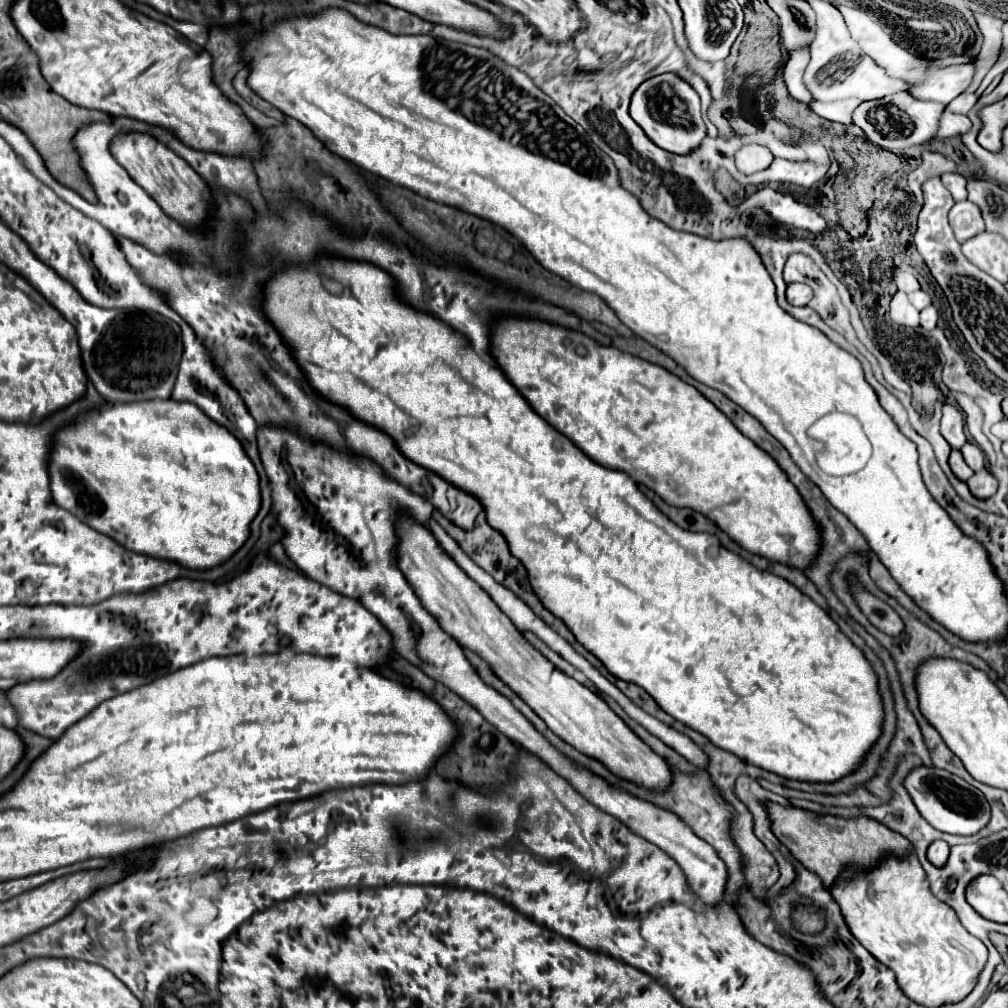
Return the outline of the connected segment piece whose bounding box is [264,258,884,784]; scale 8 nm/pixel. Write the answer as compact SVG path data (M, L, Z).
M320 258L310 266L296 266L284 270L282 274L276 274L266 284L264 310L270 316L272 324L278 328L278 332L284 336L284 342L294 350L294 358L306 372L316 392L320 392L326 400L348 408L356 418L366 420L368 424L374 424L390 434L396 440L400 452L404 452L404 456L412 462L434 470L454 486L478 496L478 500L484 504L488 524L506 536L510 552L526 566L530 584L542 604L554 616L564 620L564 624L574 632L576 640L586 650L590 650L610 674L624 682L634 682L642 686L662 710L666 710L678 722L704 734L718 748L728 750L740 760L774 772L782 778L832 784L862 766L872 746L882 736L884 704L882 694L878 692L878 676L872 664L866 660L864 652L852 644L852 640L838 628L838 624L826 614L826 610L822 610L810 596L802 594L790 582L770 572L762 572L738 554L722 548L716 536L688 532L670 522L638 490L636 482L628 474L596 464L564 434L560 434L542 416L538 416L526 402L526 398L510 384L510 380L506 380L504 372L500 368L488 366L480 356L476 356L476 352L466 346L466 340L454 328L450 328L450 324L402 304L402 300L394 292L394 280L386 272L366 262Z

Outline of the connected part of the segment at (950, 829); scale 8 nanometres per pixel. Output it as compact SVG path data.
M928 766L916 768L904 780L904 786L906 786L908 794L912 796L920 814L928 820L930 826L934 826L940 832L972 836L972 834L980 832L990 822L990 804L982 796L982 792L978 792L978 788L974 788L972 784L962 780L960 776L954 776L946 770L928 768Z

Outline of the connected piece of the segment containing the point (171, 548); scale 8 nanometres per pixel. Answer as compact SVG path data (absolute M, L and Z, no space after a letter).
M172 398L146 400L142 404L106 404L104 410L100 406L90 414L80 416L76 424L56 434L56 444L50 456L48 472L50 472L50 490L54 496L54 502L62 504L62 508L66 508L68 512L74 512L74 516L78 516L84 524L114 538L126 550L160 558L160 560L170 560L190 570L210 570L214 566L224 564L232 554L236 554L244 546L250 534L250 524L260 512L260 478L252 460L246 456L246 450L242 448L242 444L238 444L238 438L232 432L226 432L226 428L222 428L220 424L214 424L214 420L210 420L196 404L174 402Z

